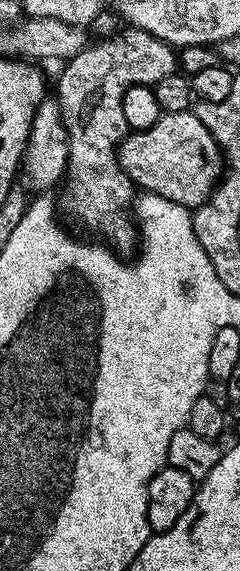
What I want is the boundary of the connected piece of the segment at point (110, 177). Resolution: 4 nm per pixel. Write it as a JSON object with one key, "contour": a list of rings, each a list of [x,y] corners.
{"contour":[[[128,26],[126,31],[127,35],[120,39],[107,39],[104,43],[92,42],[81,53],[66,60],[62,64],[63,72],[59,75],[59,95],[57,94],[59,111],[63,115],[69,141],[67,174],[62,184],[62,210],[64,207],[77,222],[84,223],[87,227],[96,227],[104,235],[102,238],[119,253],[127,253],[123,251],[137,243],[137,227],[129,214],[137,198],[137,188],[119,164],[119,145],[129,134],[123,112],[123,98],[129,88],[153,85],[161,81],[161,77],[169,77],[177,71],[177,51],[174,46],[137,27]]]}

